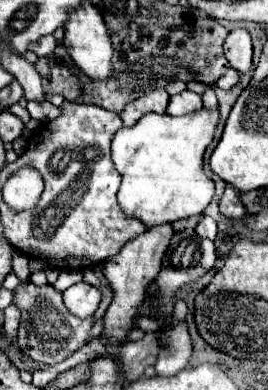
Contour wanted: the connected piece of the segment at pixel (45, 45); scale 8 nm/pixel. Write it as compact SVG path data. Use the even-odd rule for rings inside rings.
M47 35L47 37L41 37L37 43L33 43L33 45L31 45L31 51L33 51L35 55L39 55L39 57L45 57L45 55L53 53L55 45L57 45L55 37L53 37L53 35Z

